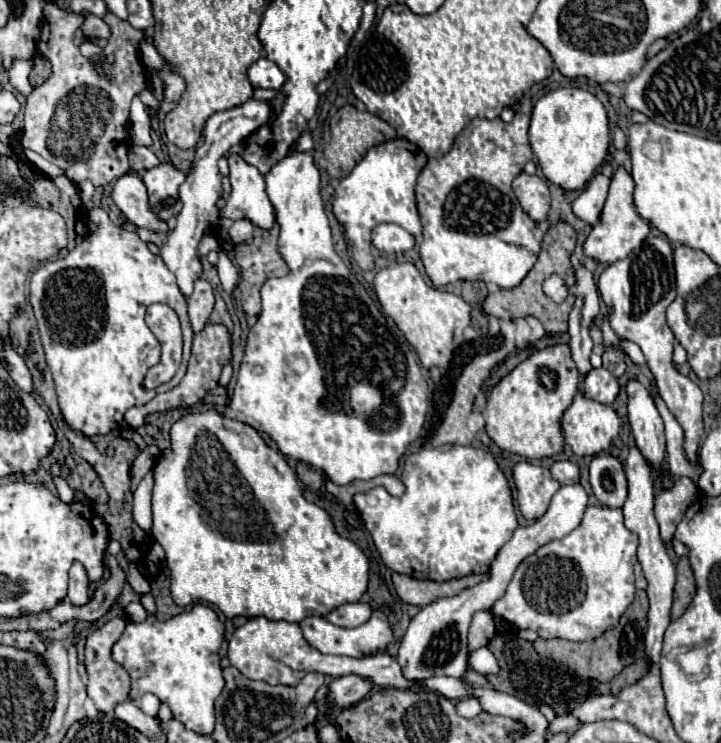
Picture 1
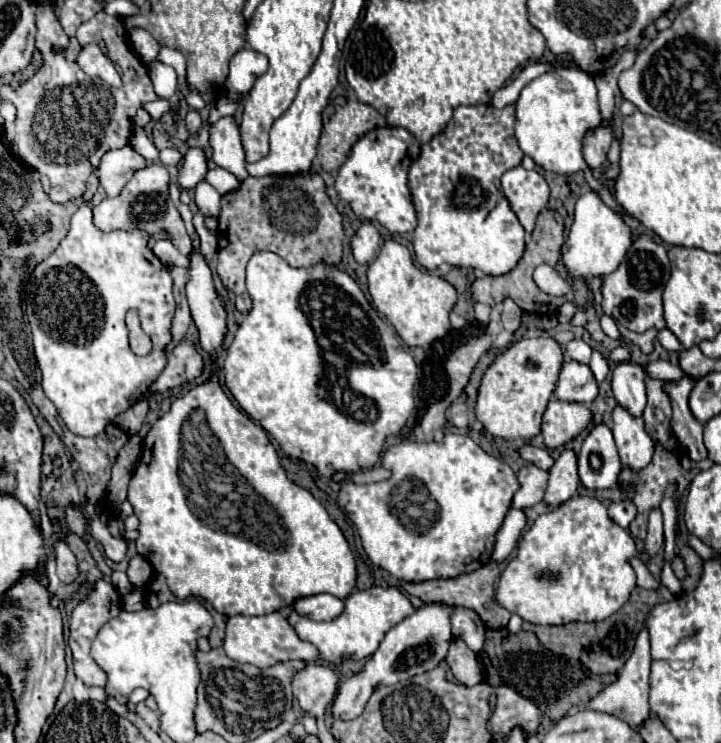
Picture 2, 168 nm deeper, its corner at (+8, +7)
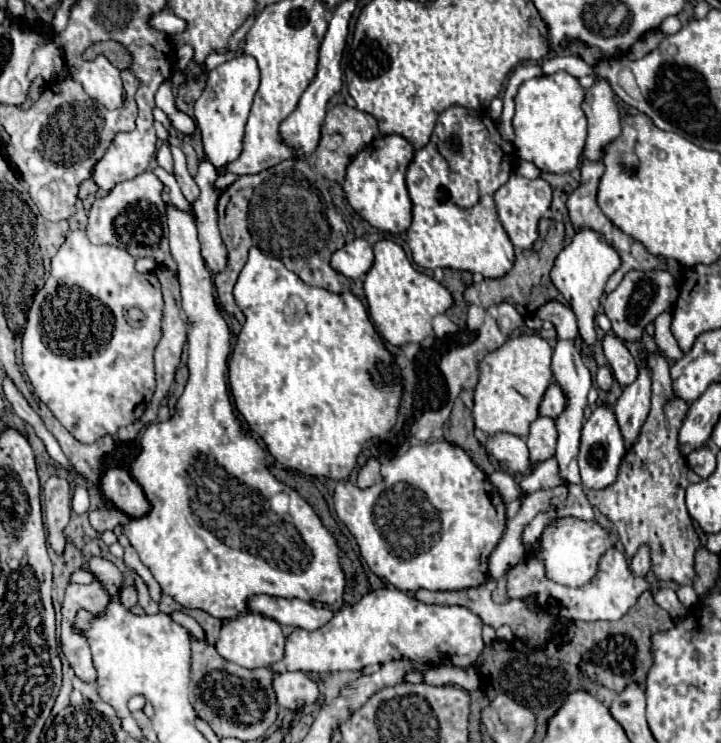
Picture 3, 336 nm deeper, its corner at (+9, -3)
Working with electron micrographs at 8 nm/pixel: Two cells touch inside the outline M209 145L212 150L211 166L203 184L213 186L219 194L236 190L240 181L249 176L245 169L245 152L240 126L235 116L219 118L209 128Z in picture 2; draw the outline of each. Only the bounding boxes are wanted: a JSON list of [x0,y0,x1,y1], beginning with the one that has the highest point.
[[209,116,249,181],[203,166,240,195]]

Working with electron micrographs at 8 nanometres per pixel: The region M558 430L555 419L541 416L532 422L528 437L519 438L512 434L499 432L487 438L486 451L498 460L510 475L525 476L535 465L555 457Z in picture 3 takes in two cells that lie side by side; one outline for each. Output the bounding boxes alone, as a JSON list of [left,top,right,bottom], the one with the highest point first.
[[525,416,558,466],[486,432,533,477]]

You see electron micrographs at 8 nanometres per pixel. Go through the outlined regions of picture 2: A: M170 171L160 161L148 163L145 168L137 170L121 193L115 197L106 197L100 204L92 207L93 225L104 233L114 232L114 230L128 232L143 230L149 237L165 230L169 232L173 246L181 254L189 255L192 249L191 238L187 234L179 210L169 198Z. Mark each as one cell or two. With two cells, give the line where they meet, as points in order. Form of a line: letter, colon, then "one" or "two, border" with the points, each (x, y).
A: one

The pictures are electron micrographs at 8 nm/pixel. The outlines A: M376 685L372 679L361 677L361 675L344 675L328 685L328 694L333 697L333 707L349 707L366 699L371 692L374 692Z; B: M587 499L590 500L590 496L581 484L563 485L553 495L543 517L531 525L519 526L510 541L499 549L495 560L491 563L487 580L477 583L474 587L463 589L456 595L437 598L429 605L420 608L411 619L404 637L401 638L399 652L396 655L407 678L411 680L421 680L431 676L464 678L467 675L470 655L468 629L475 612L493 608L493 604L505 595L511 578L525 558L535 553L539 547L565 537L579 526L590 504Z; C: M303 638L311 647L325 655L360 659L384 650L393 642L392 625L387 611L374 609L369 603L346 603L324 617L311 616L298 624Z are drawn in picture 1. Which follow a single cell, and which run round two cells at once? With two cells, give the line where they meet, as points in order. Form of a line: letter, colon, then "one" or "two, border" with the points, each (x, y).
A: one
B: one
C: two, border (375, 609), (365, 622), (352, 627), (339, 626), (323, 618)

